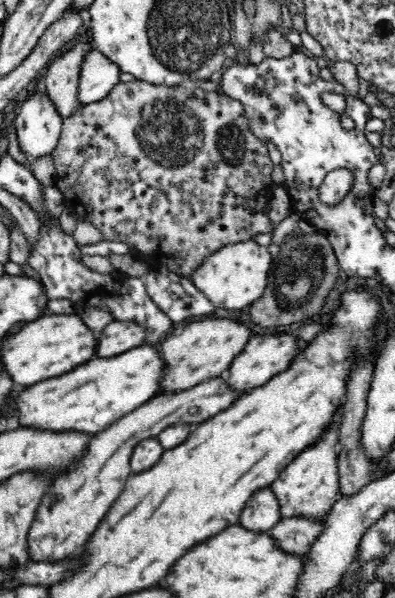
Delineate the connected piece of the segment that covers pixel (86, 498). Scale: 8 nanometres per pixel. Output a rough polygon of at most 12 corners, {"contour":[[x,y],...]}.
{"contour":[[224,376],[157,394],[91,439],[41,499],[31,561],[83,549],[141,440],[236,403]]}

